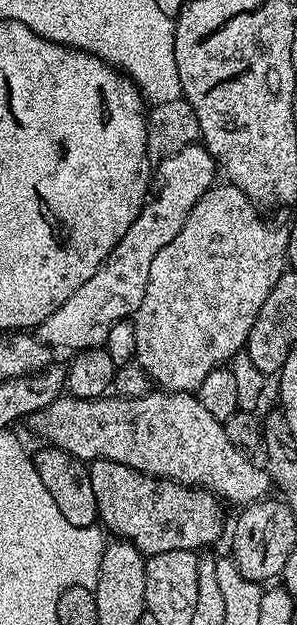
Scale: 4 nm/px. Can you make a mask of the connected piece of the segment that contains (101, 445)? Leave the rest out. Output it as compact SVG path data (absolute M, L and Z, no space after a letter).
M153 391L144 397L118 397L115 395L105 395L90 399L78 399L71 395L61 395L52 401L46 407L42 407L38 411L34 411L26 418L26 426L36 437L41 437L41 442L47 443L51 448L66 451L70 456L76 457L79 461L91 463L93 461L113 461L114 463L122 463L126 467L136 469L140 473L148 473L152 477L166 477L169 481L176 481L180 485L190 485L206 489L210 493L216 494L217 497L223 499L229 506L243 507L252 505L256 501L265 500L269 496L268 489L273 488L272 478L268 475L267 468L252 465L253 458L249 454L244 453L240 449L234 447L234 443L230 443L230 439L224 430L224 422L214 419L214 415L210 415L210 411L206 411L206 407L202 407L199 396L192 393L169 393L167 391Z

